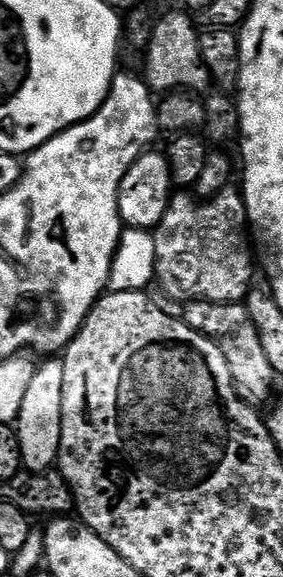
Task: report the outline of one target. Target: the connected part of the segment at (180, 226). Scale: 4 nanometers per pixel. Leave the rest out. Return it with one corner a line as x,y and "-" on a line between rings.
228,186
214,198
198,200
192,193
174,193
165,216
154,230
157,250
155,276
158,287
168,299
242,303
253,288
253,254
247,221
247,206
238,189

